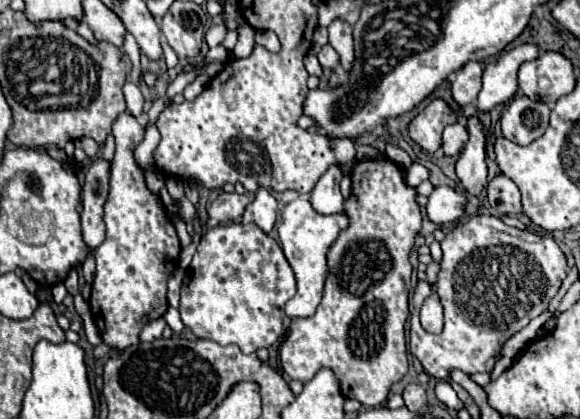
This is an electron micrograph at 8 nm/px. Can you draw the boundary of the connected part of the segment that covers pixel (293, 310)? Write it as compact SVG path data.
M297 198L283 208L281 224L279 224L277 232L279 232L279 240L281 240L281 248L285 252L285 258L297 278L297 294L285 304L285 314L289 318L307 318L307 316L315 314L315 310L321 302L323 286L325 286L327 250L337 240L337 234L341 234L341 230L345 230L345 226L349 226L349 216L345 214L345 210L341 214L331 214L331 216L317 214L317 210L313 210L313 206L309 206L307 198Z

